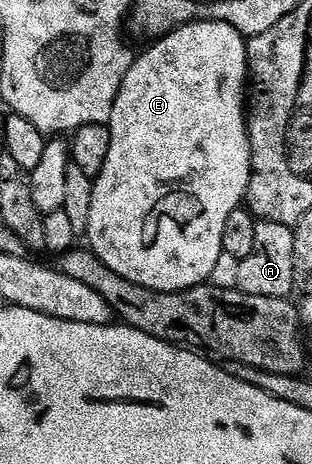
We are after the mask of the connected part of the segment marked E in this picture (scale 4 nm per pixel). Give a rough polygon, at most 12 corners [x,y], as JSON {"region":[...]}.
{"region":[[247,40],[134,57],[85,237],[158,292],[210,281],[251,181]]}

